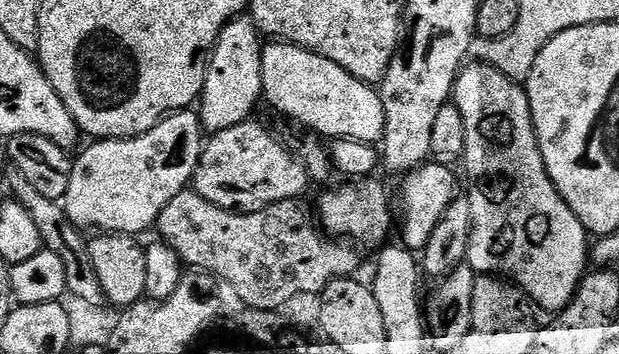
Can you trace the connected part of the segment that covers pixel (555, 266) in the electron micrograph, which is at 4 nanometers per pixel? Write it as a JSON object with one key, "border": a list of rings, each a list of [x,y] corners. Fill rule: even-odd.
{"border":[[[468,64],[461,69],[451,96],[462,116],[462,124],[466,124],[466,152],[462,167],[468,173],[466,196],[472,213],[467,265],[477,275],[499,276],[519,286],[537,307],[540,305],[551,312],[565,310],[589,269],[590,235],[578,216],[574,216],[572,209],[564,203],[546,172],[540,146],[536,143],[536,130],[532,127],[532,109],[525,87],[493,66],[475,65]]]}

